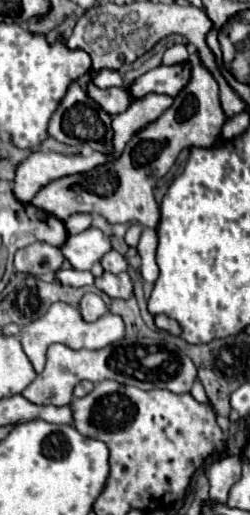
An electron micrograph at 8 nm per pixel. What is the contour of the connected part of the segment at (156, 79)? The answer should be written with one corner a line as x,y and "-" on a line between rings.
189,61
185,63
177,63
177,65
159,65
147,73
143,73
141,77
137,77
131,85
129,85
129,93
133,99
141,99
149,93
163,93
169,97
175,97
189,81
191,77
191,65

